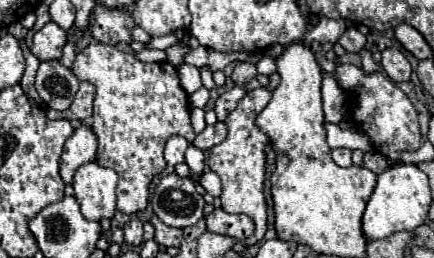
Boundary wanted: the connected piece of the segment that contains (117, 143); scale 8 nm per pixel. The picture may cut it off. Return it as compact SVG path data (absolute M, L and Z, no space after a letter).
M102 42L88 44L76 54L74 74L96 86L92 132L98 138L96 162L108 166L118 174L118 210L124 214L142 212L150 198L150 184L154 176L162 174L164 146L172 136L194 140L190 124L190 98L180 86L176 66L170 62L146 64L136 56L124 54Z

